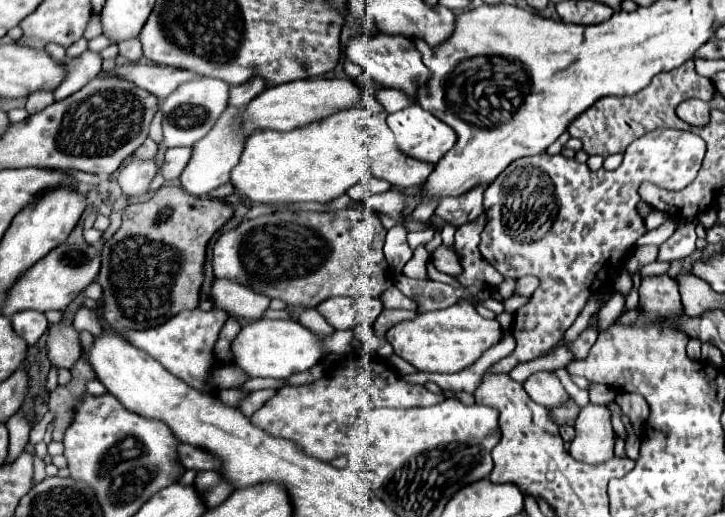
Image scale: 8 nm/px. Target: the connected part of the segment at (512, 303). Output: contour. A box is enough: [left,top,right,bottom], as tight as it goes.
[503,295,530,314]

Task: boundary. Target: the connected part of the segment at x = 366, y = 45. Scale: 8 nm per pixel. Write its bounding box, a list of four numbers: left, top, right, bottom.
[345,33,429,99]

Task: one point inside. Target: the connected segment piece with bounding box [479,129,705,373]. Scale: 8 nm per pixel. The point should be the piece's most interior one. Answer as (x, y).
(574, 229)

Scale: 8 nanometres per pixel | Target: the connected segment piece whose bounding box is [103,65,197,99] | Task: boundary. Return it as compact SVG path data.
M125 65L117 67L111 73L103 75L123 75L125 79L133 81L135 85L143 87L145 91L165 99L171 95L181 83L197 79L197 73L187 71L187 69L177 69L177 67L165 67L165 65Z

